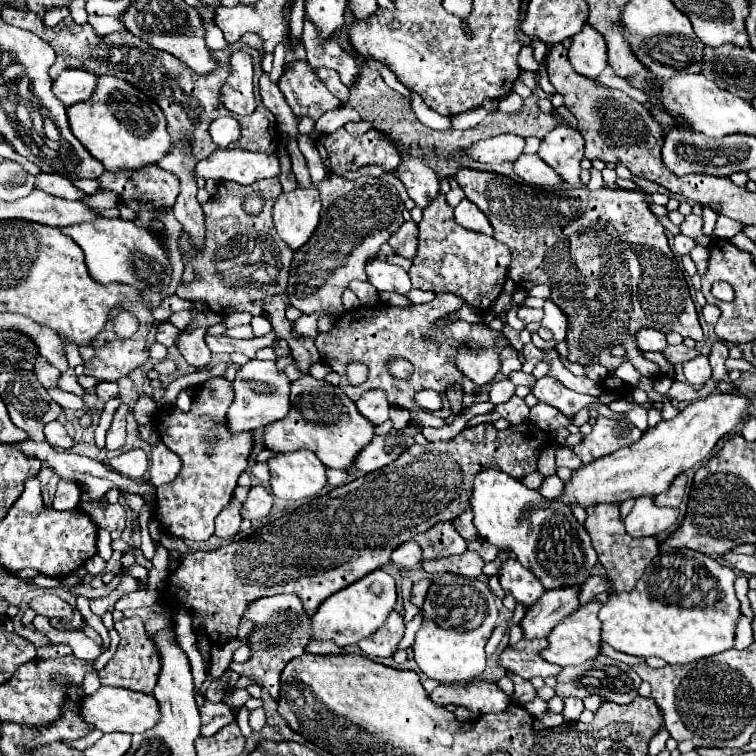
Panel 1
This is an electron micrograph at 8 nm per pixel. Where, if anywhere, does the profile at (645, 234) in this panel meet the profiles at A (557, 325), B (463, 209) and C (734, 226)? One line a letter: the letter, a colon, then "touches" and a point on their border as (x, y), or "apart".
A: touches (565, 315)
B: touches (482, 212)
C: apart

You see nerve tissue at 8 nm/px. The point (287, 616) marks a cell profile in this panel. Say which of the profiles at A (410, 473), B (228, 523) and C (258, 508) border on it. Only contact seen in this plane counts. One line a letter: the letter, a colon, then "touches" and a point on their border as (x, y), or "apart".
A: touches (276, 595)
B: apart
C: apart

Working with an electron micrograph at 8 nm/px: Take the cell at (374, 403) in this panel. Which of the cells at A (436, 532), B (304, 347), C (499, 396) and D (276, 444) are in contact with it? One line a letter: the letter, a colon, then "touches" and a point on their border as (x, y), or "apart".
A: apart
B: apart
C: apart
D: touches (363, 416)

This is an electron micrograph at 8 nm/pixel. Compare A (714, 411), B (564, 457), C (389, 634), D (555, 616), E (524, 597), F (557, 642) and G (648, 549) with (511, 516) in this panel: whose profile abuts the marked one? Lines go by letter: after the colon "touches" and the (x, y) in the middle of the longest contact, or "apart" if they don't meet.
A: touches (554, 504)
B: apart
C: apart
D: touches (563, 586)
E: touches (531, 571)
F: apart
G: touches (591, 543)

